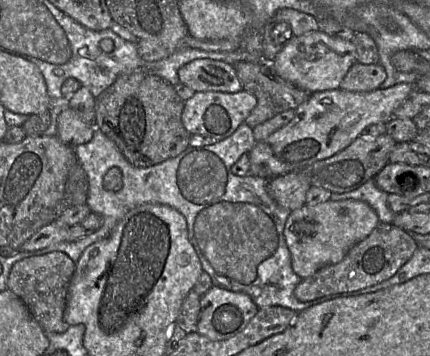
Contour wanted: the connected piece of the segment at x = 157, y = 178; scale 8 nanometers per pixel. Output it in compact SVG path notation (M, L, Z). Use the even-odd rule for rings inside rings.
M242 123L232 135L214 144L199 147L190 146L174 158L148 168L139 168L124 157L109 137L101 130L96 129L90 142L78 145L74 149L78 163L84 169L89 182L87 205L92 213L100 214L103 217L103 225L96 232L80 240L52 244L36 250L35 255L60 251L67 254L76 263L88 246L108 236L129 211L148 203L163 204L176 209L185 217L189 240L200 259L202 269L211 276L213 285L233 292L248 294L258 308L283 306L300 313L306 309L306 306L312 304L312 300L303 302L297 299L294 294L295 287L303 279L292 269L291 255L284 237L285 223L291 211L277 204L269 195L268 183L270 179L250 174L241 177L231 172L233 164L244 153L249 153L255 143L253 128ZM113 167L117 167L122 173L122 187L117 191L104 188L104 176Z

